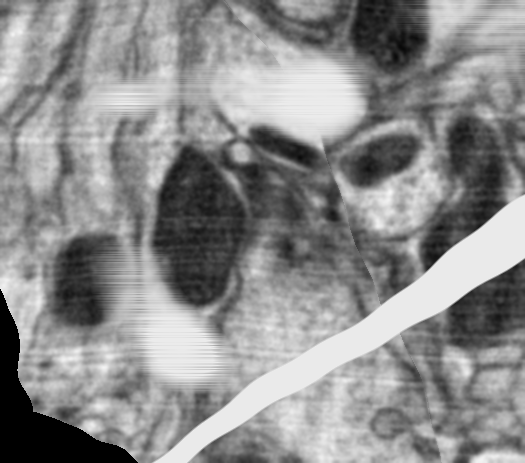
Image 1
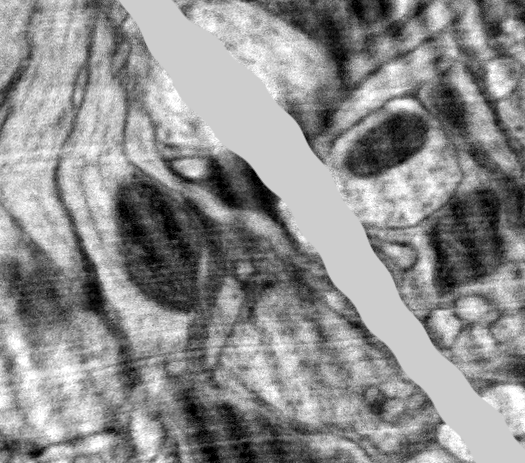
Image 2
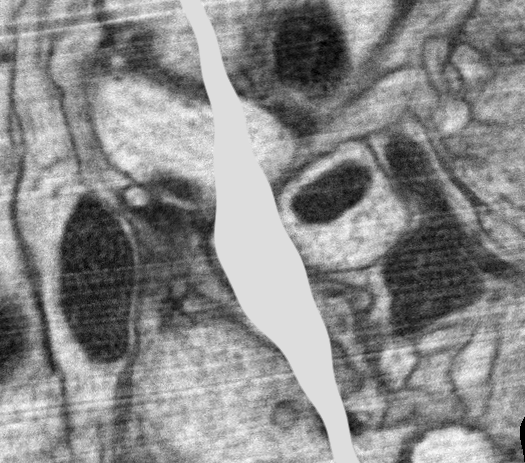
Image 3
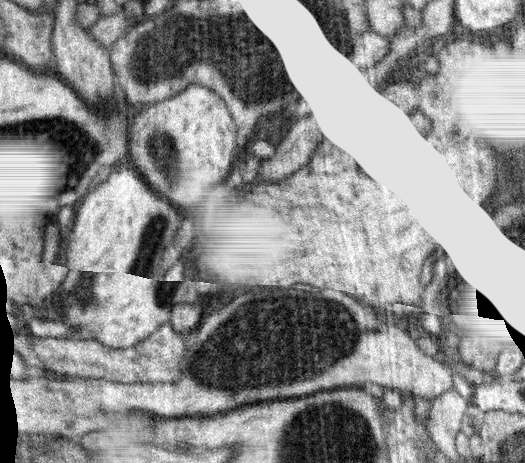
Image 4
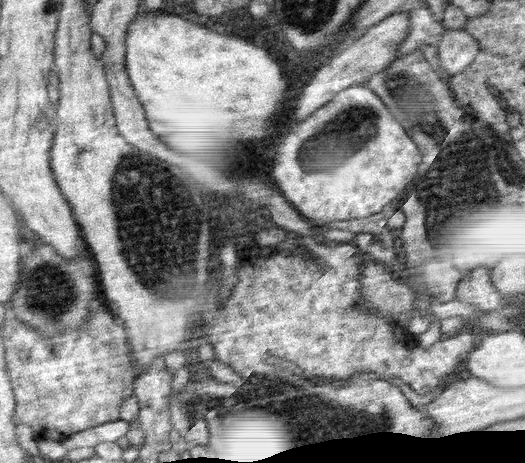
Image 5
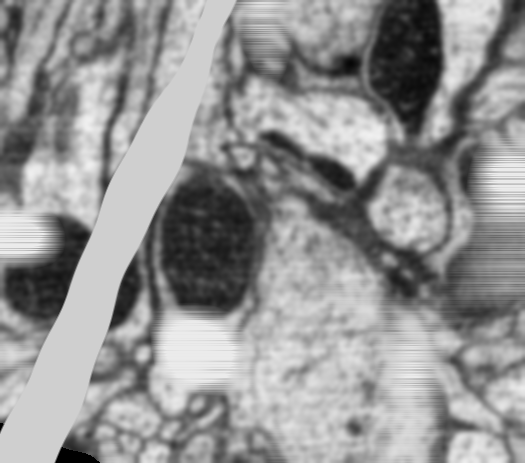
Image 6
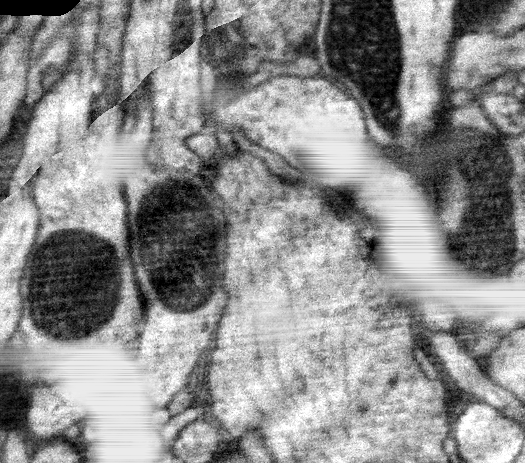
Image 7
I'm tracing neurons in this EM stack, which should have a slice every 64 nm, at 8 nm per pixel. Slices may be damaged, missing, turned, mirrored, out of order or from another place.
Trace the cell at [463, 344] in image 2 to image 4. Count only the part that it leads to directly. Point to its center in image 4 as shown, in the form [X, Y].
[385, 7]

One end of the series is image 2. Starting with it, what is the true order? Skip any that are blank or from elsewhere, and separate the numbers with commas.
2, 5, 3, 1, 4, 6, 7

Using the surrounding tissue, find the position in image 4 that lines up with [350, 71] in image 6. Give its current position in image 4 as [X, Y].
[58, 219]

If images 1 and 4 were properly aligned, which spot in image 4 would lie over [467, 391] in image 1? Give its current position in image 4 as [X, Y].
[398, 38]

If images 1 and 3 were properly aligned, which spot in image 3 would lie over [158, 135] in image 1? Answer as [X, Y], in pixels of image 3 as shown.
[56, 188]

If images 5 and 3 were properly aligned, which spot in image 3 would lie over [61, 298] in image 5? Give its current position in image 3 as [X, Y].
[3, 345]

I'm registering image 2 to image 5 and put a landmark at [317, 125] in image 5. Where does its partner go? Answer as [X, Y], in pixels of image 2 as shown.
[365, 130]

